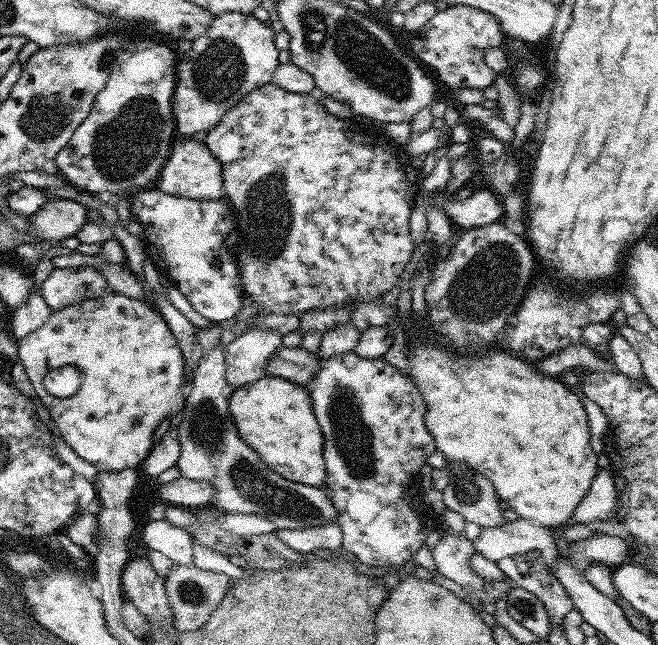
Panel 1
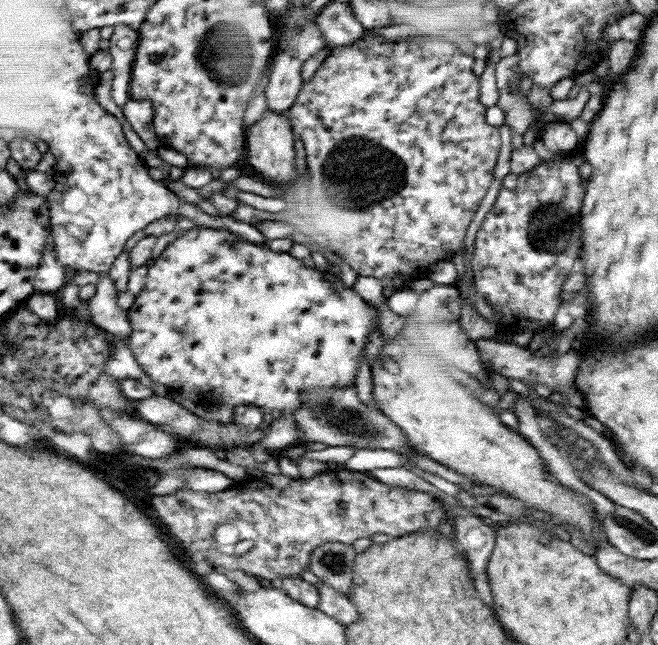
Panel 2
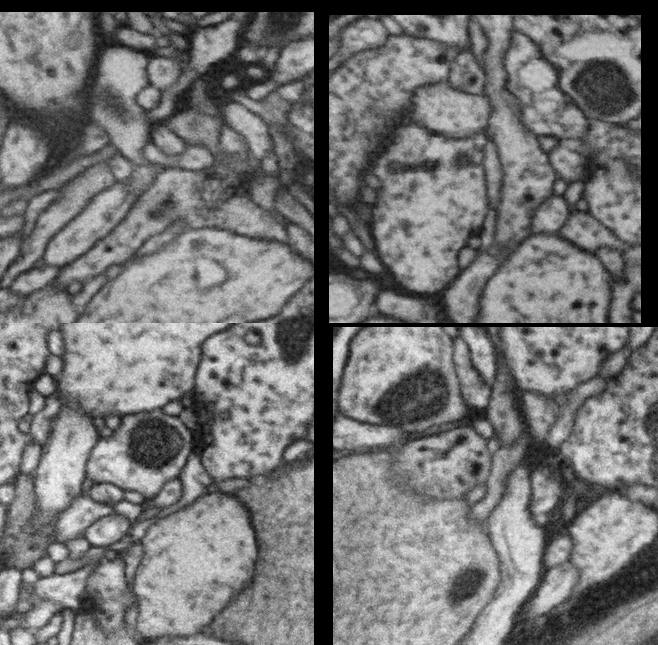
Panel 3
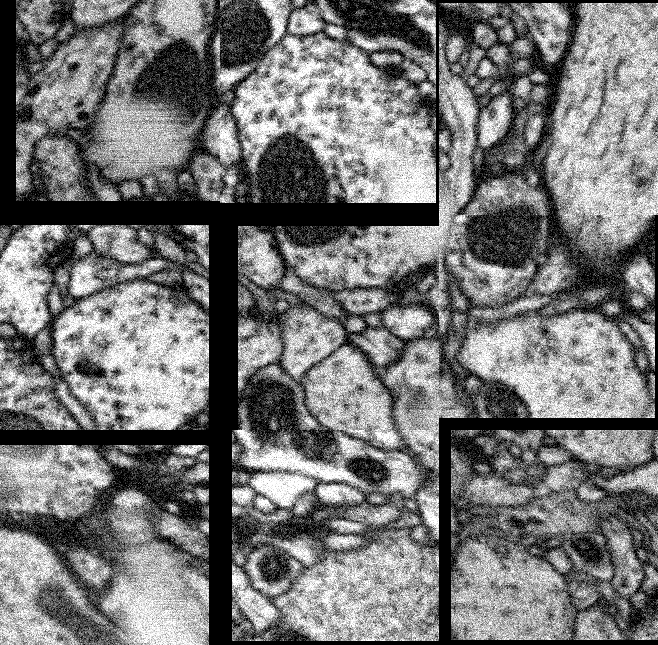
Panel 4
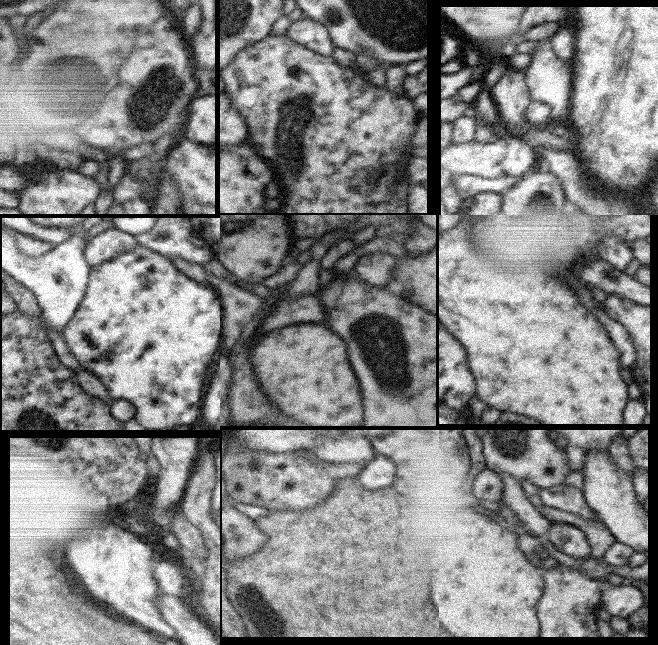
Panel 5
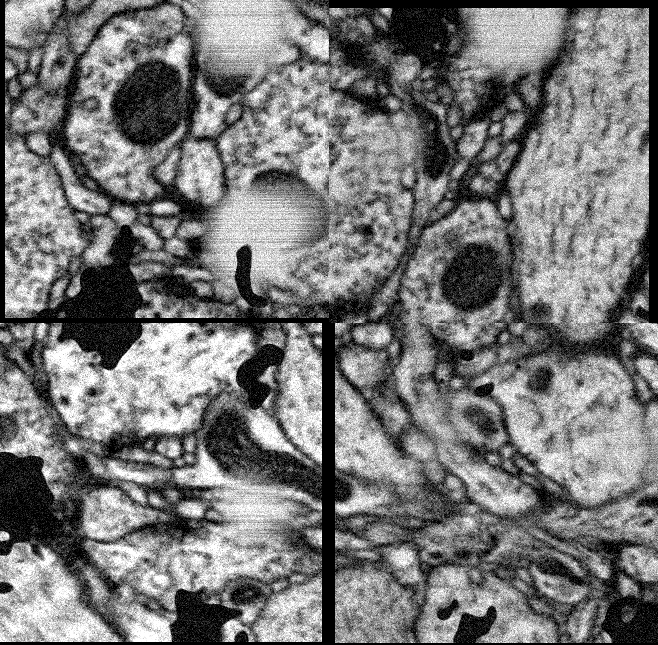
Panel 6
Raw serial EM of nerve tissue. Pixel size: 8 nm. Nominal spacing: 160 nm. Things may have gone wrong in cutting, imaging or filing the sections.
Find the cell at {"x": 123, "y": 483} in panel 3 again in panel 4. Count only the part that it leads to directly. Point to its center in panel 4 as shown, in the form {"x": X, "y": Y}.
{"x": 499, "y": 412}

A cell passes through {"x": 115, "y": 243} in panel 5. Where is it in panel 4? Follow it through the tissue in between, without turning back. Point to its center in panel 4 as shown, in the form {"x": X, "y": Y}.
{"x": 94, "y": 273}

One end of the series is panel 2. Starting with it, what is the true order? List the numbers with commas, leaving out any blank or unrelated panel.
2, 6, 4, 1, 5, 3

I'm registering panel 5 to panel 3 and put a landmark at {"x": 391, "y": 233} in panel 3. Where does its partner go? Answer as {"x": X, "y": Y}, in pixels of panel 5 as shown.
{"x": 287, "y": 227}

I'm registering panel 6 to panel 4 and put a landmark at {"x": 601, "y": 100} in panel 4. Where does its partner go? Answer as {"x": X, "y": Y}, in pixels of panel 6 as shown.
{"x": 575, "y": 122}

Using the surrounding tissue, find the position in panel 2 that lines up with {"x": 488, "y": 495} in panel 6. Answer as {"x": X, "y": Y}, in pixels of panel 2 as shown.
{"x": 559, "y": 449}

